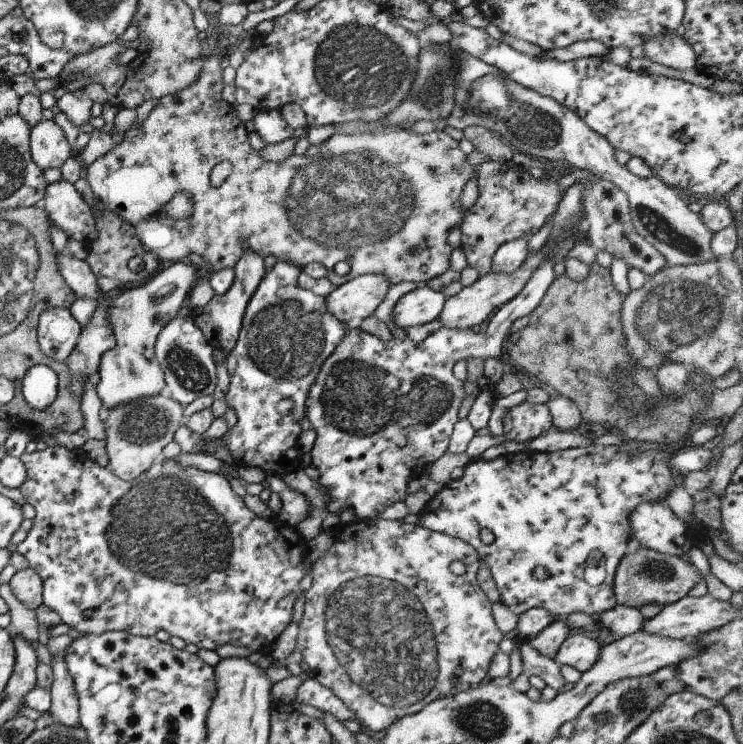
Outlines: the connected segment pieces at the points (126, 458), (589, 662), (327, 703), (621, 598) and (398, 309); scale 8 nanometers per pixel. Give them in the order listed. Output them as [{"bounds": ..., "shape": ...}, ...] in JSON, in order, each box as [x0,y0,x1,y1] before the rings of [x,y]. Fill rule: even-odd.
[{"bounds":[102,393,184,481],"shape":[[[166,393],[130,400],[125,404],[103,410],[102,427],[104,430],[105,452],[108,458],[106,469],[124,481],[132,481],[141,473],[144,473],[154,462],[161,459],[161,450],[173,440],[175,431],[184,419],[182,410],[183,407],[167,396]]]},{"bounds":[554,630,599,674],"shape":[[[573,630],[561,642],[554,662],[558,667],[566,665],[583,674],[591,669],[599,654],[599,644],[595,642],[594,637]]]},{"bounds":[296,679,356,722],"shape":[[[305,679],[296,690],[296,704],[305,703],[318,708],[323,713],[331,713],[341,722],[356,720],[355,713],[349,710],[328,688],[315,679]]]},{"bounds":[612,548,703,609],"shape":[[[639,548],[633,554],[625,554],[614,573],[612,590],[616,605],[640,609],[649,604],[671,605],[687,595],[687,592],[703,578],[693,565],[674,555]]]},{"bounds":[390,284,444,329],"shape":[[[417,284],[414,290],[397,299],[390,321],[402,329],[427,324],[439,316],[444,300],[441,290],[435,292],[425,284]]]}]

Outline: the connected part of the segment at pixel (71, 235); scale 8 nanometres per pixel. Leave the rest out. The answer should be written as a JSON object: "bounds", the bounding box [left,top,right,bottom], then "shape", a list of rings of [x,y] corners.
{"bounds":[41,180,94,243],"shape":[[[66,180],[46,185],[41,206],[51,224],[63,230],[67,238],[85,243],[94,234],[94,218],[81,195]]]}

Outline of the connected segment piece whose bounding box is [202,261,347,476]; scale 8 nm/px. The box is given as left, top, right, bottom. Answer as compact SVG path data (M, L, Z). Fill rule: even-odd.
M276 261L271 271L263 275L251 295L242 325L238 332L238 340L226 354L223 363L229 377L229 386L224 396L226 406L233 408L236 422L221 439L203 440L203 454L212 454L214 447L225 440L225 446L233 459L233 467L255 466L265 476L283 476L299 468L301 455L297 451L297 437L302 431L299 422L306 412L305 399L309 387L322 365L322 362L333 352L341 337L345 334L346 324L339 322L327 312L324 297L302 289L297 280L301 269L289 263Z

